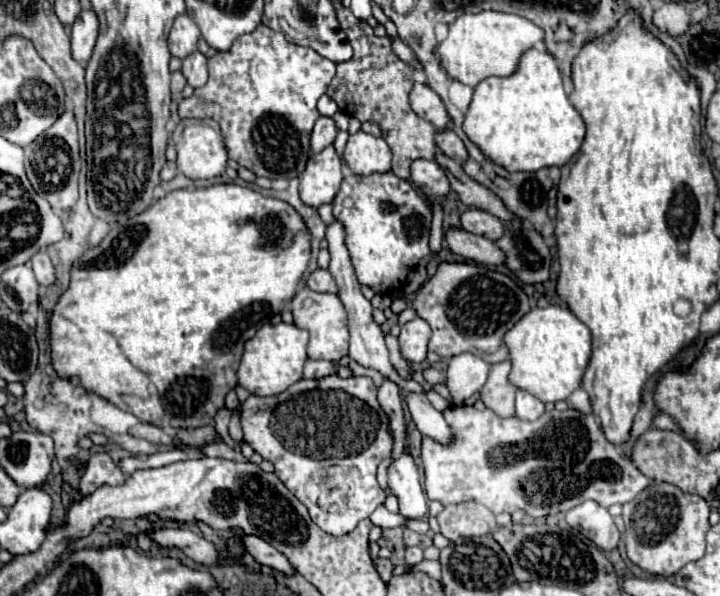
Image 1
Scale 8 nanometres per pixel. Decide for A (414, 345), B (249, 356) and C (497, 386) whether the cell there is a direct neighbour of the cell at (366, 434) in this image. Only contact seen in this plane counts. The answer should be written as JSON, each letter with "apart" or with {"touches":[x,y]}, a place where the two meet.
{"A":"apart","B":{"touches":[276,393]},"C":"apart"}

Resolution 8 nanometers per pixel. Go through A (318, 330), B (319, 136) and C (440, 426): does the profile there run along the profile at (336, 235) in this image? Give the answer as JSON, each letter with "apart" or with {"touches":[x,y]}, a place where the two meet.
{"A":{"touches":[346,322]},"B":"apart","C":{"touches":[426,397]}}

